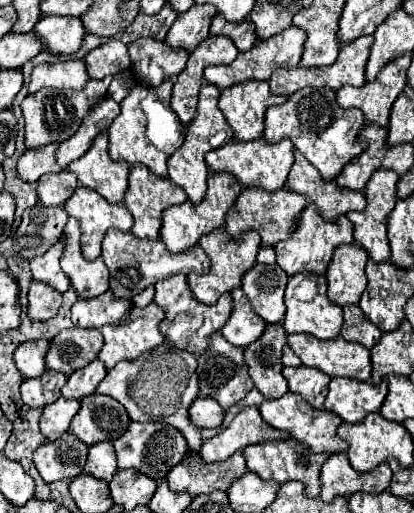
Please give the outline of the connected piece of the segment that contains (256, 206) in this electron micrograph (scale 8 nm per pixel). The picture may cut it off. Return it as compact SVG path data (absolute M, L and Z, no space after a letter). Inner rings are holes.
M243 188L241 194L237 196L235 204L229 208L229 212L225 216L225 228L233 238L239 238L243 230L253 226L253 230L257 230L261 234L261 240L267 246L273 246L275 242L287 238L295 220L299 218L301 210L305 208L305 204L307 204L307 200L303 194L291 192L287 188L281 188L277 192L267 192L263 188Z

